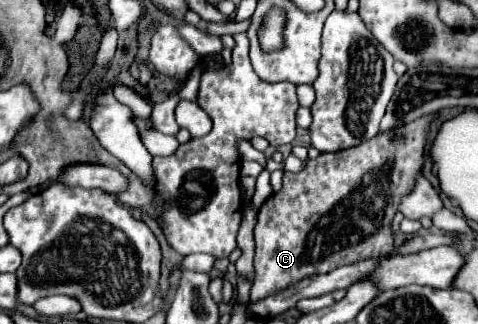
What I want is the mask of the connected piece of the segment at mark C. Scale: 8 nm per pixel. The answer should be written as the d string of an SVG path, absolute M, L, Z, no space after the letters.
M438 113L424 115L394 131L382 131L374 139L364 141L356 147L320 153L316 159L308 161L300 173L284 171L282 189L266 199L258 211L258 223L254 229L256 255L254 255L254 285L250 299L258 301L268 297L290 283L304 277L312 277L312 271L330 273L338 267L358 263L372 257L388 257L394 251L394 239L390 233L392 219L398 211L400 201L408 191L412 191L416 179L422 175L424 167L424 147L430 133L430 123L438 119Z

